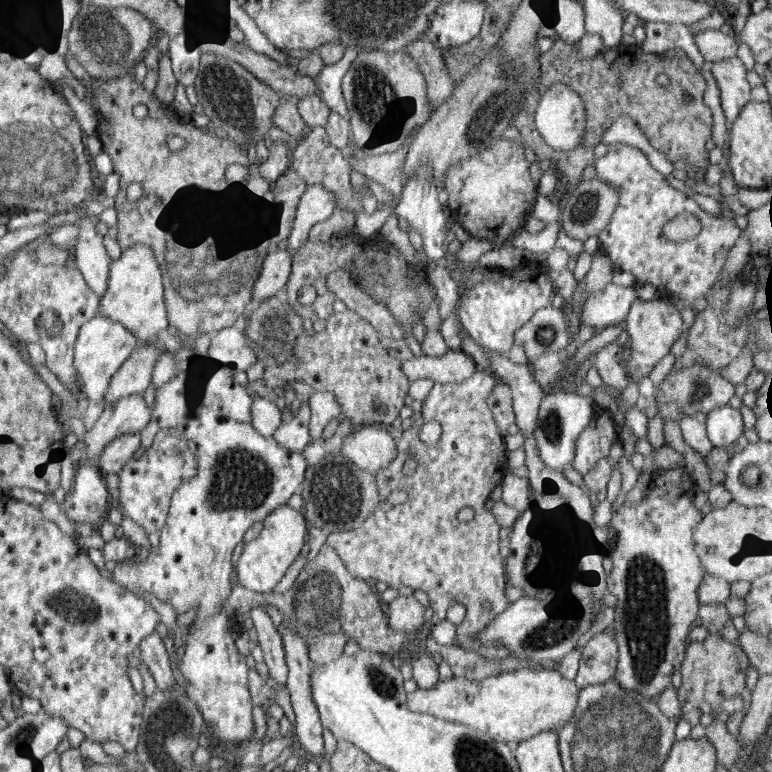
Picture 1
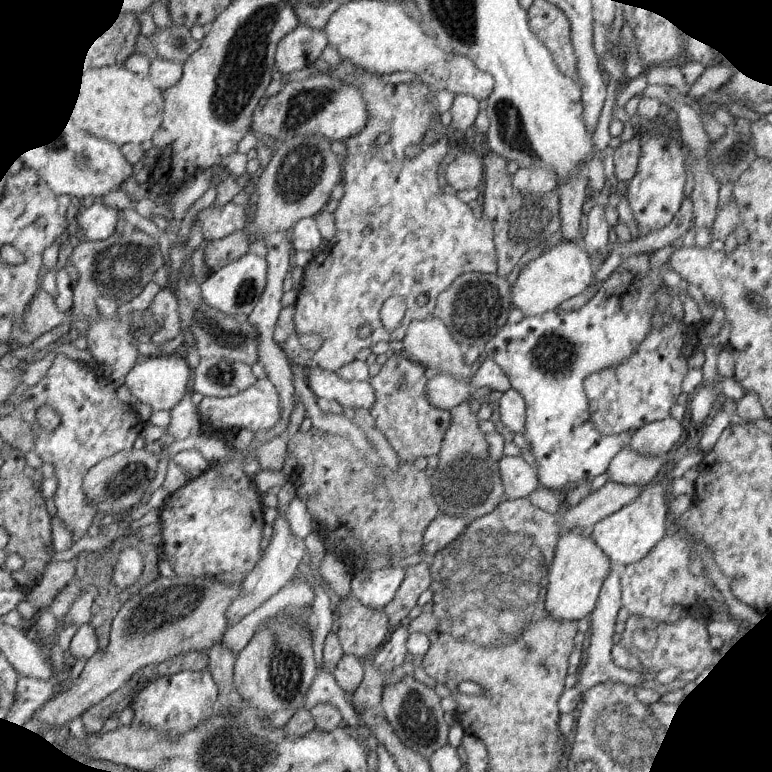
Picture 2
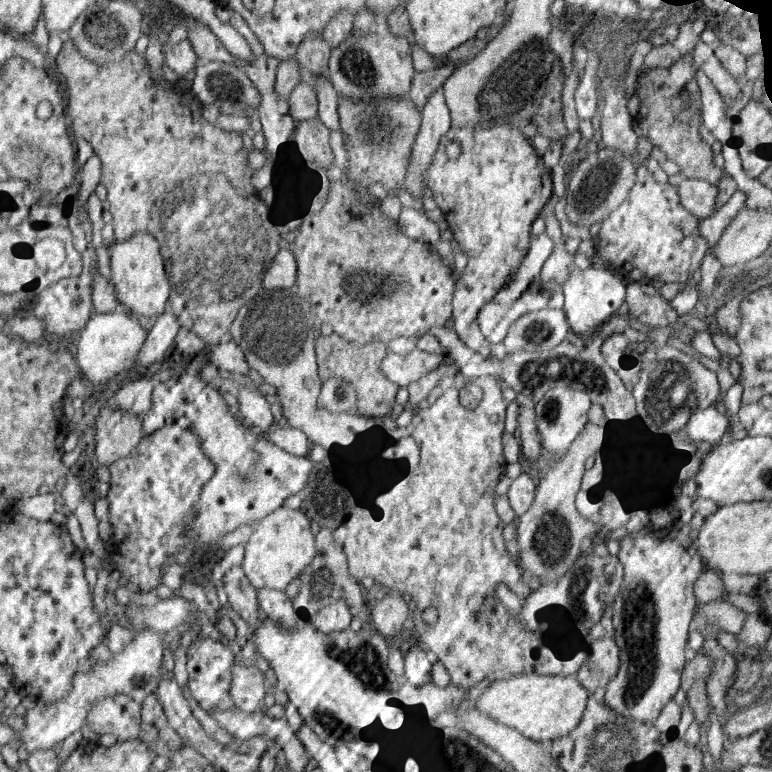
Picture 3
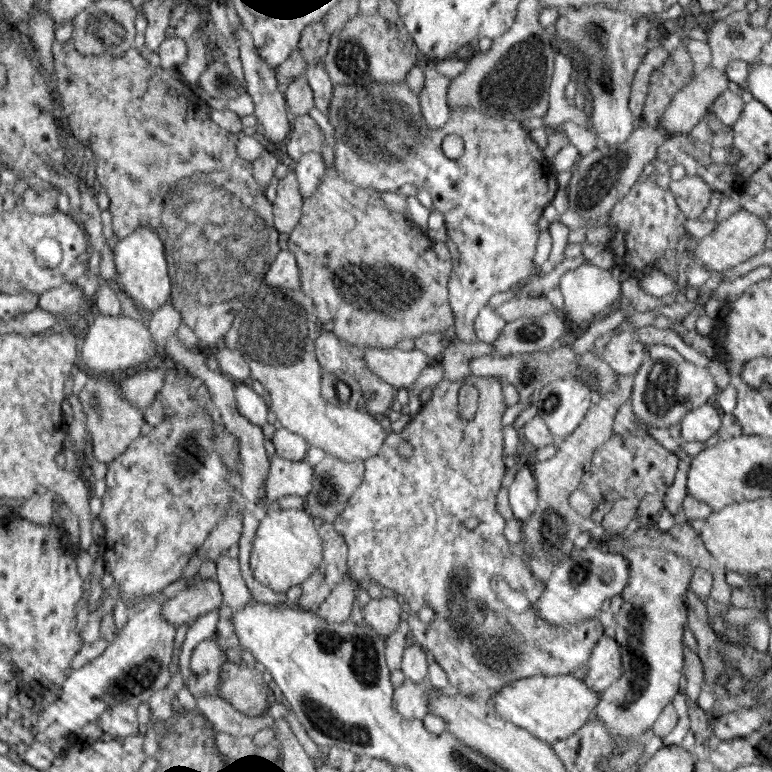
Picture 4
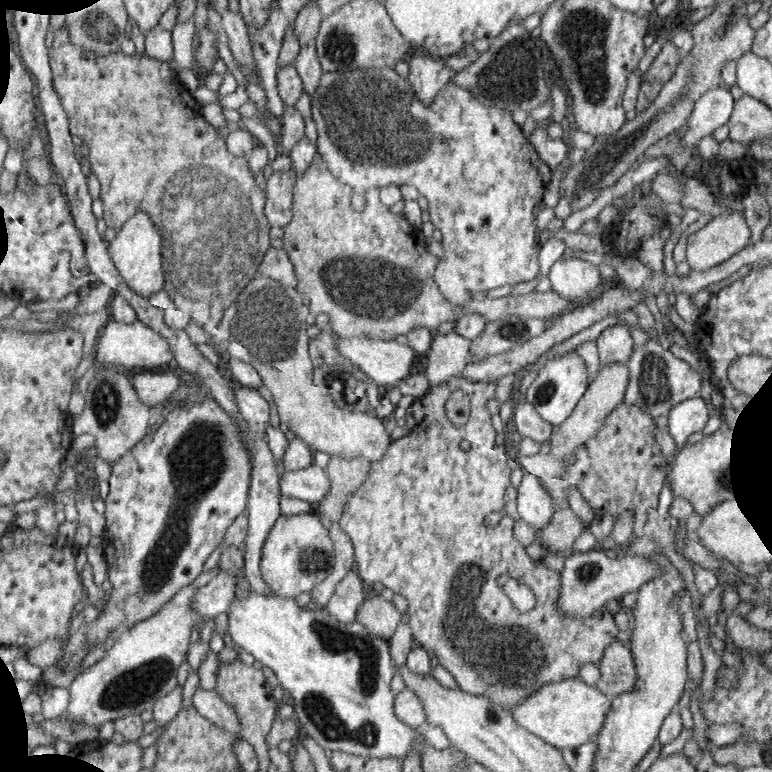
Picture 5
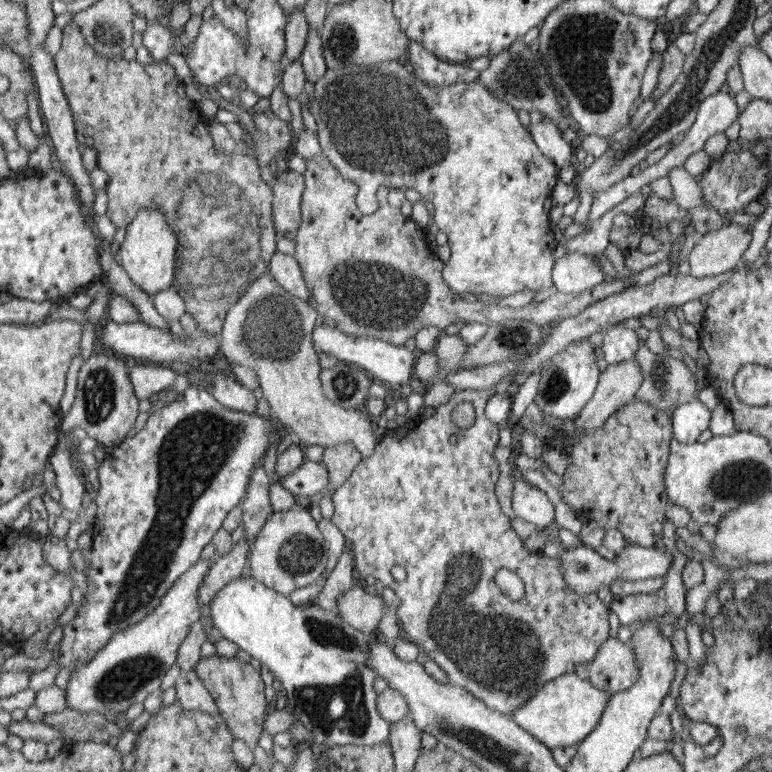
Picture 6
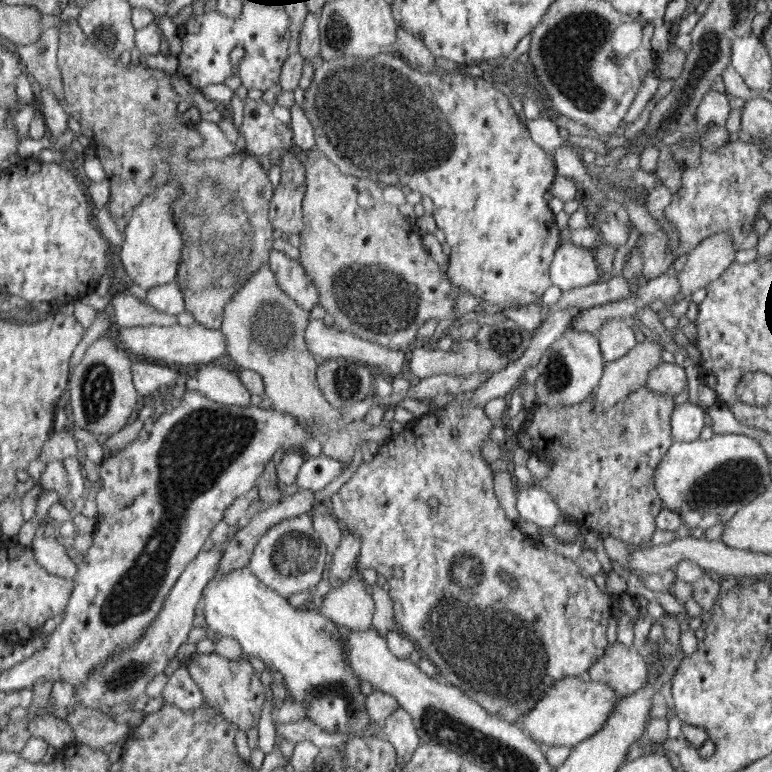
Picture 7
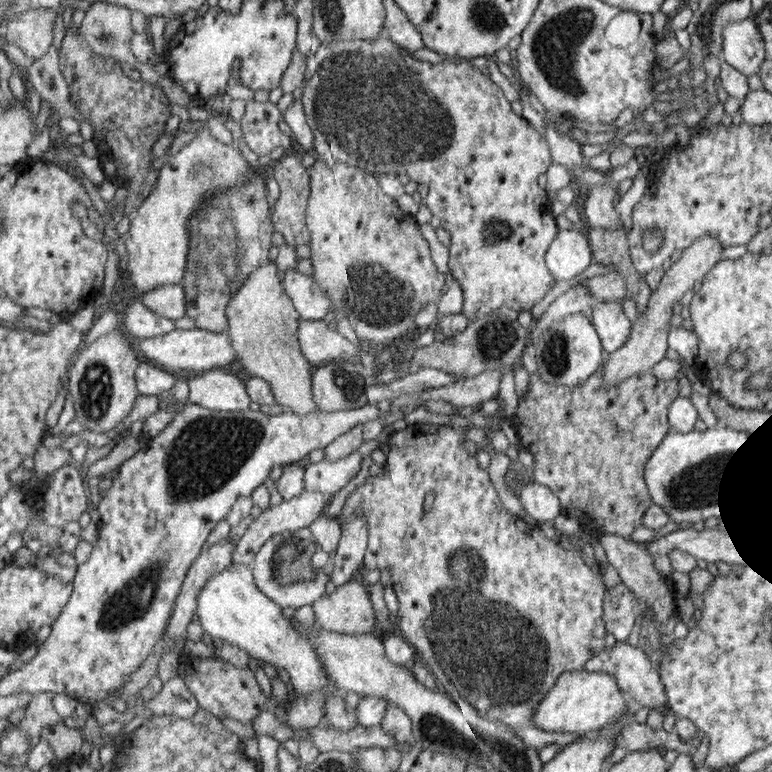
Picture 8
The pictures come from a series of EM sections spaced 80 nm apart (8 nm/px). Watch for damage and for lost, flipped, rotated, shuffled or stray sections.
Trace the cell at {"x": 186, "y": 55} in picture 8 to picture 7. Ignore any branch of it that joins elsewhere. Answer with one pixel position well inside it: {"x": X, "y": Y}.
{"x": 263, "y": 30}

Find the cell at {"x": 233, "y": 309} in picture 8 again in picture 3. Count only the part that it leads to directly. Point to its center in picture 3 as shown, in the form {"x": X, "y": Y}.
{"x": 279, "y": 331}

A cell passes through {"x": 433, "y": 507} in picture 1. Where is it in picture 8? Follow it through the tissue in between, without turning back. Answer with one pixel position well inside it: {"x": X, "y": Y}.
{"x": 502, "y": 612}

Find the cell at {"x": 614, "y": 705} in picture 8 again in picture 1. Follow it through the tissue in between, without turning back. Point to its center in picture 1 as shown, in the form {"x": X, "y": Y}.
{"x": 515, "y": 706}

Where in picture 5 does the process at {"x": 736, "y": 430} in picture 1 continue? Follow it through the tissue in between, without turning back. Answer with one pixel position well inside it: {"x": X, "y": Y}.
{"x": 685, "y": 418}

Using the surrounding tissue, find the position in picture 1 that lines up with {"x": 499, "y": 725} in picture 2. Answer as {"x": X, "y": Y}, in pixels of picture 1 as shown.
{"x": 150, "y": 118}

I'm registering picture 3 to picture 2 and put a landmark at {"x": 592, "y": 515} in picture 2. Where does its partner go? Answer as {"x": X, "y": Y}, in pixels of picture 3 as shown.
{"x": 146, "y": 347}

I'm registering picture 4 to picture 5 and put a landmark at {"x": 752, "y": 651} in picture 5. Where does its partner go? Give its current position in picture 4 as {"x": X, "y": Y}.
{"x": 744, "y": 647}

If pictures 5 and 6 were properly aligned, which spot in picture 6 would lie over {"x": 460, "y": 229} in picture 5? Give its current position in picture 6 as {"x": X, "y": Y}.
{"x": 468, "y": 233}

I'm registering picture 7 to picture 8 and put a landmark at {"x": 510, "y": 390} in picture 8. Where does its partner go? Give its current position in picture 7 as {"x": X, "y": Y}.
{"x": 512, "y": 397}

